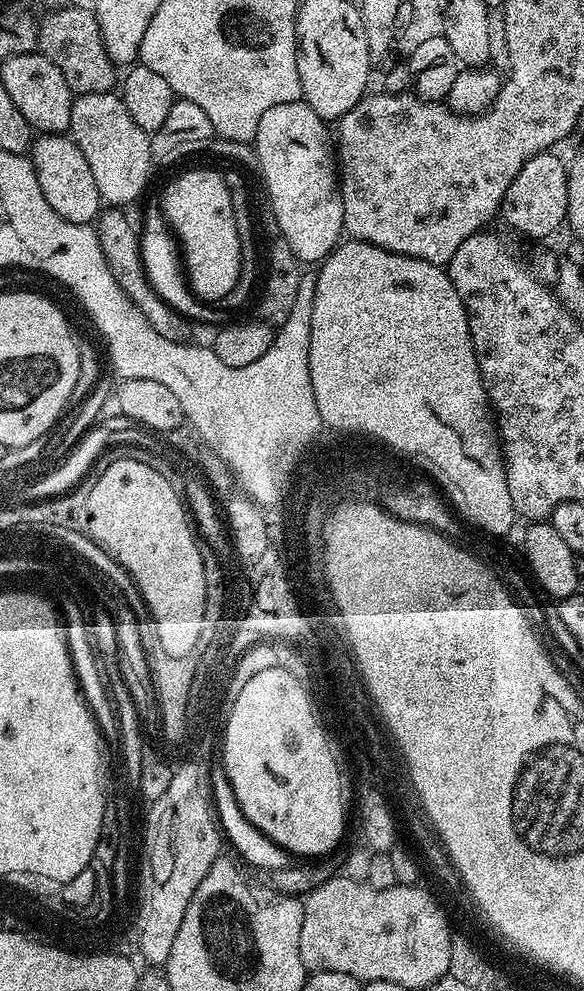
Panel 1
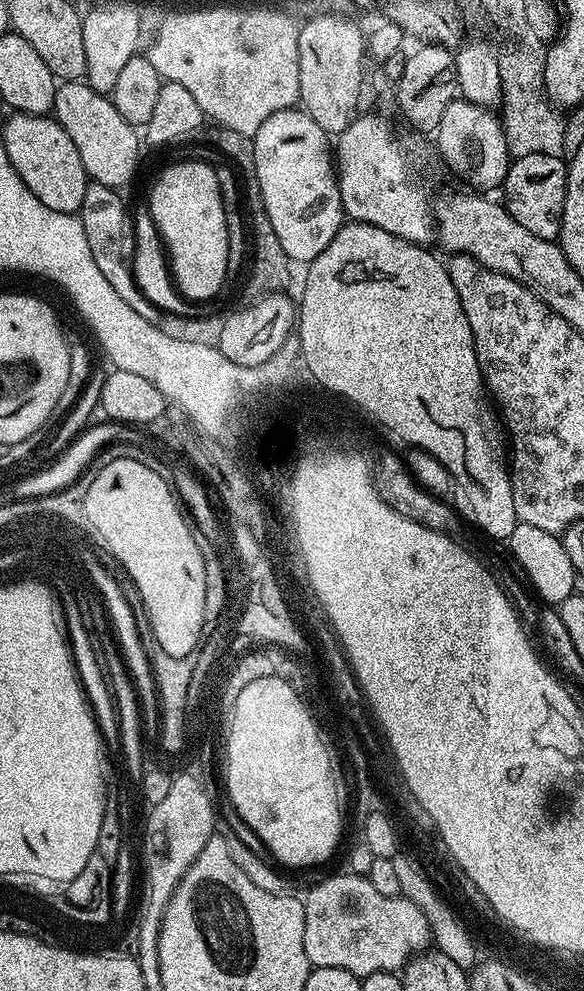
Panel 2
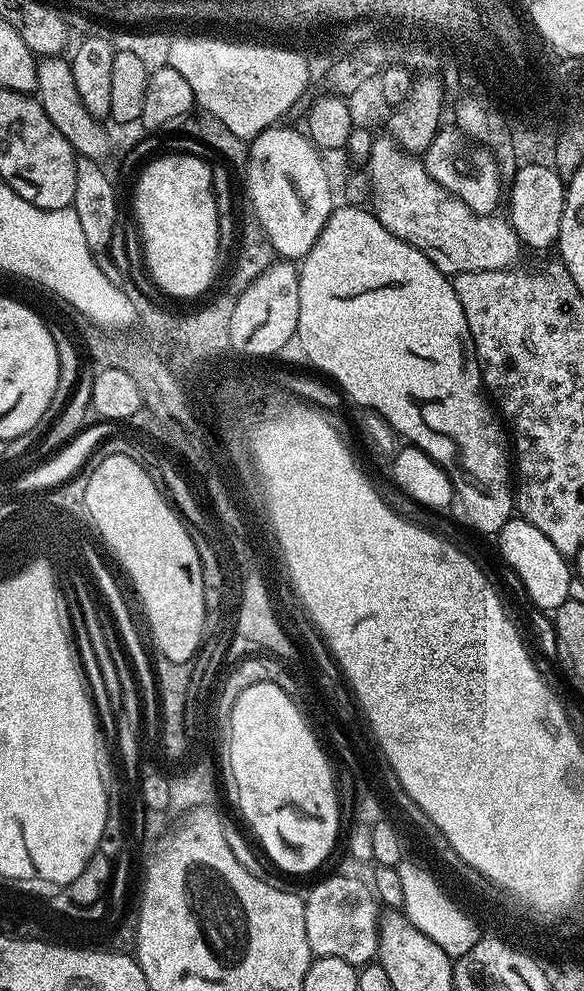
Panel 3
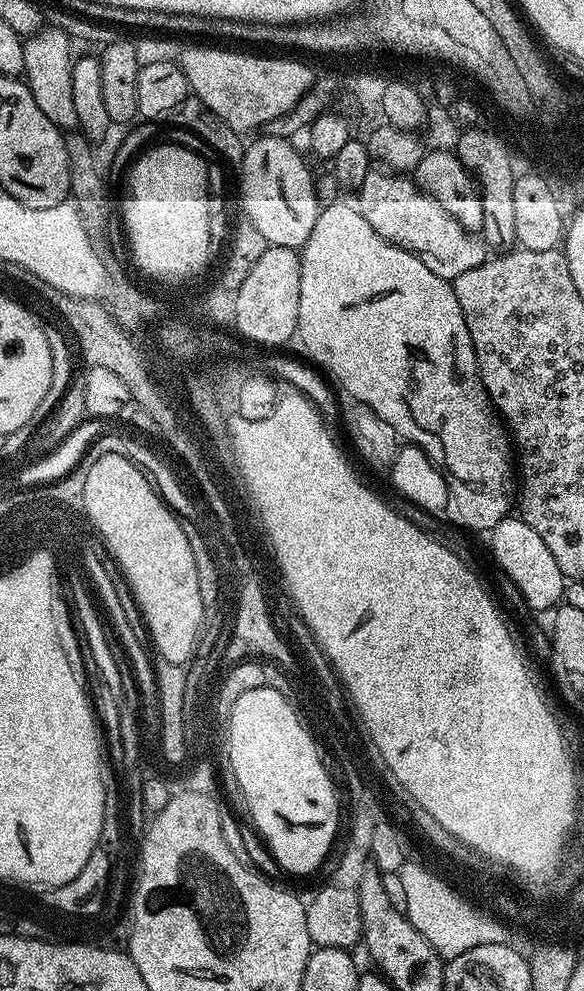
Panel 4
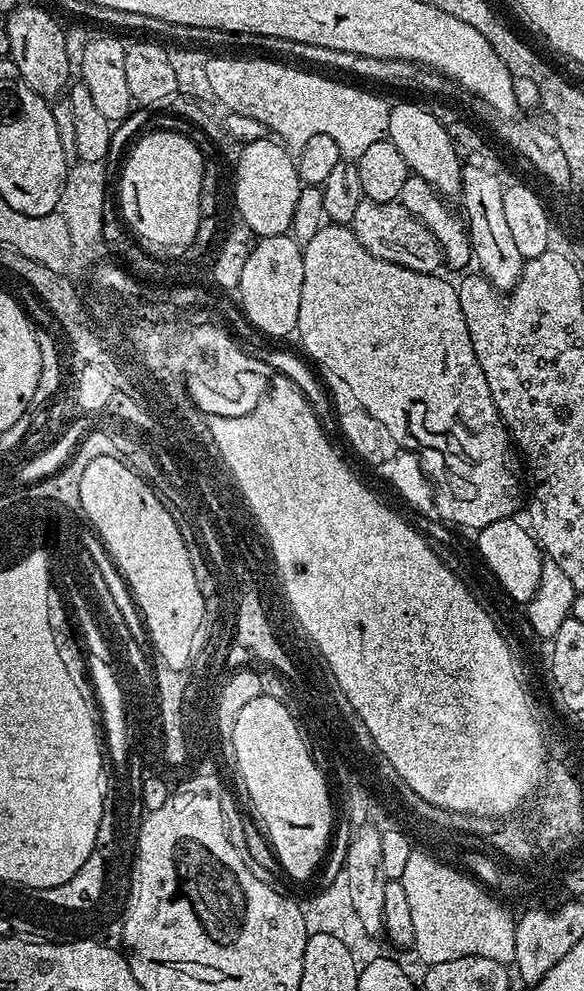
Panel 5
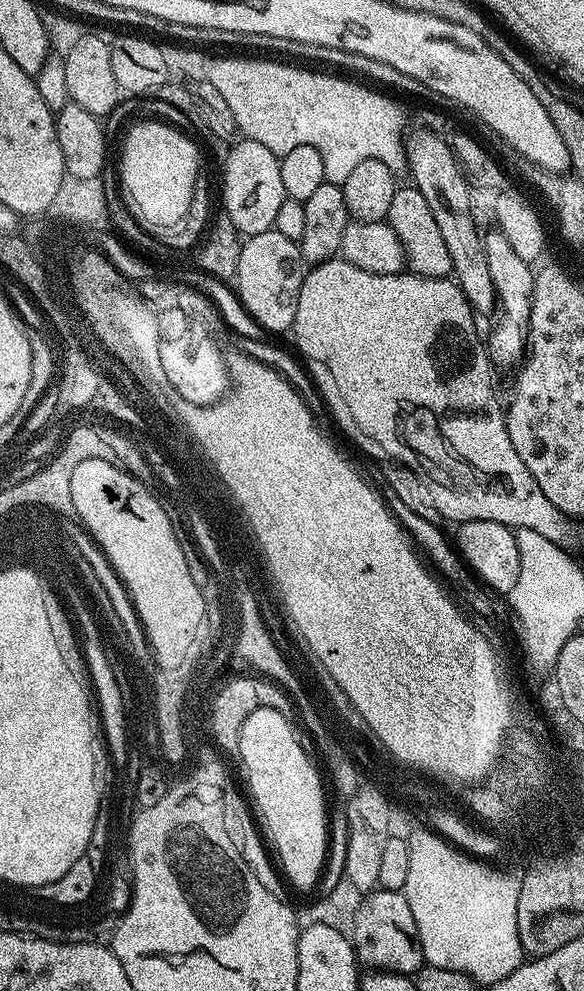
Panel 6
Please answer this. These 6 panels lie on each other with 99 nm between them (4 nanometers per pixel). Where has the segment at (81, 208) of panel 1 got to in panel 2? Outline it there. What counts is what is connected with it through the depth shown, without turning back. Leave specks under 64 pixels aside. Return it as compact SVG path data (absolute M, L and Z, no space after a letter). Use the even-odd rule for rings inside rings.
M17 111L11 115L4 124L2 147L18 178L26 182L30 194L34 194L42 206L69 214L79 213L90 181L82 166L82 158L78 158L78 146L70 142L70 134L66 134L51 115L35 116Z

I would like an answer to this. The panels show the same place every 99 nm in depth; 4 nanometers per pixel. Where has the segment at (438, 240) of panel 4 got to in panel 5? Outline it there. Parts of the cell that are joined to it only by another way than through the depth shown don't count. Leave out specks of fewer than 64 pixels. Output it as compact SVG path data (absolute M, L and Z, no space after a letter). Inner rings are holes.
M364 198L358 210L354 211L350 225L354 238L374 254L374 258L382 258L386 262L394 262L403 268L415 272L436 274L445 263L444 252L438 246L434 234L410 210L406 210L399 202L391 204L375 204L373 200Z

